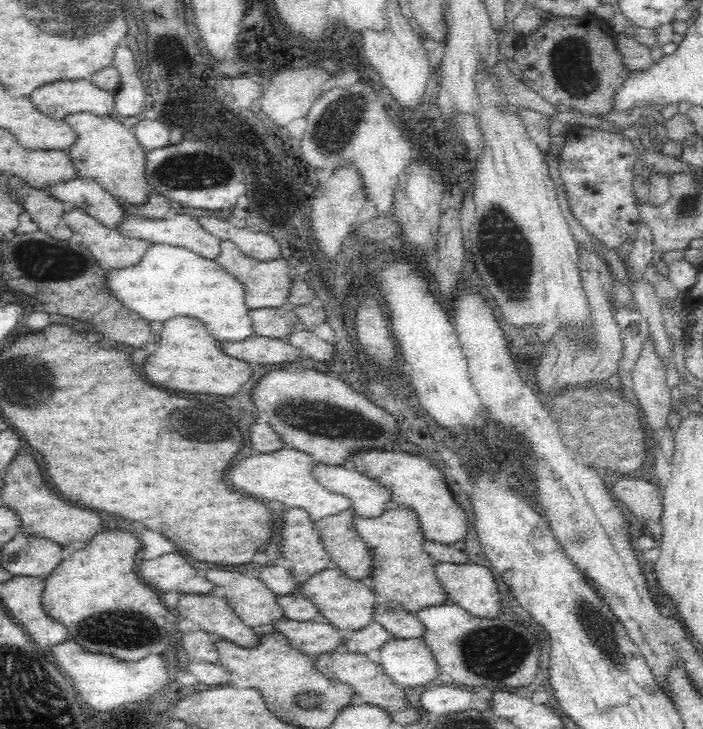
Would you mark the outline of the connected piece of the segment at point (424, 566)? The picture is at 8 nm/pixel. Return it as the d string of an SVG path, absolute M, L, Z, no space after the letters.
M392 509L380 518L358 518L356 529L375 550L374 575L368 581L381 600L402 603L411 613L448 603L449 592L436 573L438 562L426 549L419 515L412 509Z

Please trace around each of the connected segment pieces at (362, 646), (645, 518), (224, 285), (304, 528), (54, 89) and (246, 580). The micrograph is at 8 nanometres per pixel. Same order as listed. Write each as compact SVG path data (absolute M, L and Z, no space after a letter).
M378 621L368 624L368 626L362 628L362 630L343 631L343 634L346 638L343 651L367 653L371 655L376 655L390 640L396 639L396 635L388 631L388 629Z
M619 479L612 490L642 523L661 524L664 515L662 490L652 480Z
M154 244L144 256L143 262L134 268L108 272L112 291L118 295L120 301L140 312L144 319L157 325L158 322L168 322L178 316L199 318L204 320L206 326L210 326L208 330L221 342L237 343L257 335L254 317L251 315L252 308L247 303L248 285L226 270L216 259L206 258L184 246L164 244Z
M288 509L283 520L283 555L292 560L292 571L296 578L306 584L333 565L332 553L324 545L319 526L308 510Z
M92 80L54 82L54 84L34 90L30 97L43 114L54 119L66 119L75 113L91 113L100 117L109 117L113 112L116 112L116 95L101 89Z
M209 569L205 578L226 589L225 596L234 603L240 617L251 627L273 624L286 618L280 595L256 574Z

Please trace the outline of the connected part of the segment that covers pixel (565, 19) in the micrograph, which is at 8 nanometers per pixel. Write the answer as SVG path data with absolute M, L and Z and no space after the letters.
M596 12L578 16L548 14L540 19L536 30L517 40L513 58L524 76L534 84L532 89L548 102L562 106L568 113L590 114L604 121L617 109L616 94L629 76L616 45L616 36L609 22Z

